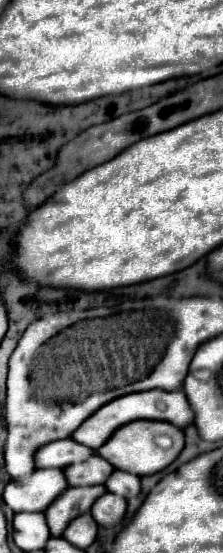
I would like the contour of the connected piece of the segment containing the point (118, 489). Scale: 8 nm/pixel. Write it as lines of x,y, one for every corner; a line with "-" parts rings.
114,470
114,474
110,474
110,478
106,480
106,488
108,488
108,492
130,500
140,494
140,478
132,476
130,472

